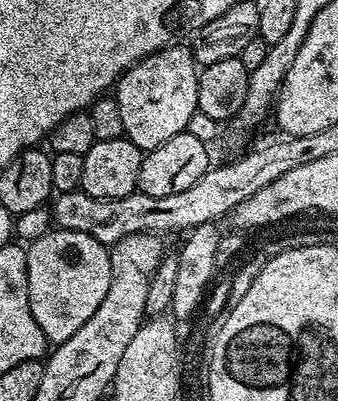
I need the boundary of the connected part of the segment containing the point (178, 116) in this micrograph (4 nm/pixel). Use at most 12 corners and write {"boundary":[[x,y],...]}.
{"boundary":[[191,46],[139,59],[114,88],[124,135],[147,153],[188,130]]}

